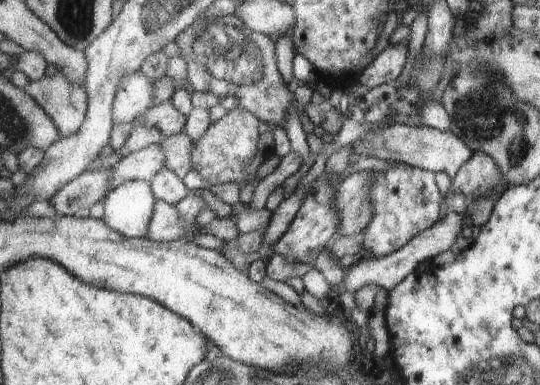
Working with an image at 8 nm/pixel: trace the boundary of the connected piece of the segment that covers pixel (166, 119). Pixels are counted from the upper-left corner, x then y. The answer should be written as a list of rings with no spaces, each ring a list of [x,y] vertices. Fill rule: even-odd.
[[[170,100],[163,101],[161,104],[149,108],[145,112],[145,117],[138,118],[135,125],[146,127],[155,126],[161,130],[163,137],[177,134],[184,130],[186,116],[179,113],[171,104]]]

